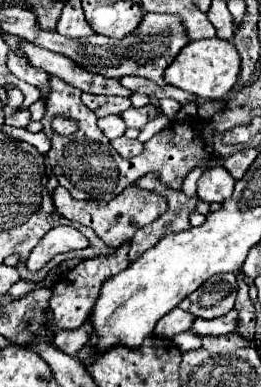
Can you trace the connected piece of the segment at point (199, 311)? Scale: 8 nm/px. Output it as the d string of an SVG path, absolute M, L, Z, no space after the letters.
M229 273L213 275L197 291L193 291L189 299L183 299L179 307L201 319L215 319L233 309L235 291L237 291L235 275Z

